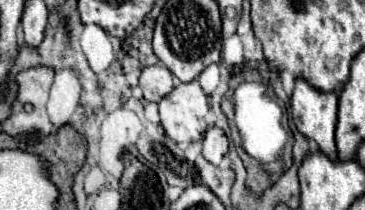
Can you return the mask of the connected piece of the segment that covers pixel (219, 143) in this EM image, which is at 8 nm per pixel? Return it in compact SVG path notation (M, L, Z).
M212 127L206 131L204 135L204 147L202 147L202 155L218 165L222 161L222 157L228 153L228 137L224 135L224 131L220 127Z

